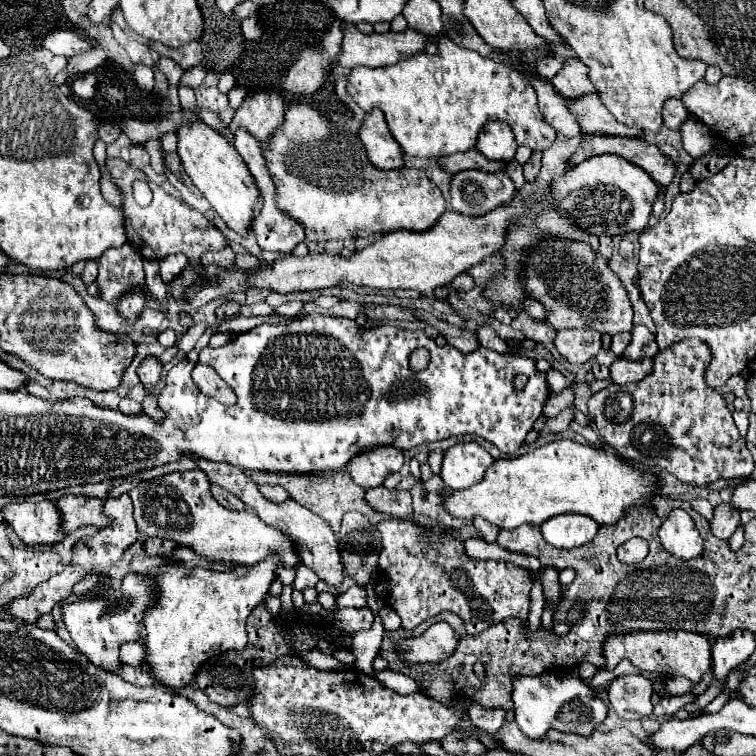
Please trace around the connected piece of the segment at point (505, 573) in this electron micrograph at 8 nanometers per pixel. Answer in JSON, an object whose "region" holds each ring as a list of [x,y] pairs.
{"region":[[[410,520],[378,524],[382,550],[378,570],[386,574],[386,604],[402,618],[402,628],[412,630],[420,622],[442,612],[454,612],[464,620],[468,634],[478,634],[506,618],[528,618],[530,572],[514,562],[476,560],[466,554],[464,542],[452,538],[440,526],[414,526]]]}

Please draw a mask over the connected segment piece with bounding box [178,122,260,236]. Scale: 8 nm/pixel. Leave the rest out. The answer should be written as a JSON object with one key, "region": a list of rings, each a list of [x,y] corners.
{"region":[[[196,122],[190,128],[184,126],[178,130],[178,156],[194,186],[210,202],[210,206],[224,220],[224,224],[234,232],[246,236],[254,222],[254,208],[258,204],[260,190],[238,150],[230,146],[228,140],[222,138],[216,130],[212,130],[204,122]]]}

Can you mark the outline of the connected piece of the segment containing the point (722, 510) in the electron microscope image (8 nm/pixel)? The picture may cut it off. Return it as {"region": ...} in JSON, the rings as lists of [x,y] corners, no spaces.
{"region":[[[720,504],[714,508],[714,520],[710,522],[710,528],[712,534],[716,534],[716,538],[728,540],[738,528],[738,524],[740,524],[740,512],[734,506]]]}

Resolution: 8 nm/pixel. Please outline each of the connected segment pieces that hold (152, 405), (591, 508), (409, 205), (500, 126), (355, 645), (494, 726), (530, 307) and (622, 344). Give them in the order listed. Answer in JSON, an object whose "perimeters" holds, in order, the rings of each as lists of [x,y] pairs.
{"perimeters":[[[[150,394],[150,396],[146,396],[146,398],[144,398],[142,408],[144,408],[144,412],[146,412],[150,418],[156,418],[156,420],[160,422],[162,414],[160,414],[160,408],[156,406],[156,396],[154,396],[154,394]]],[[[554,440],[516,458],[498,458],[482,482],[468,490],[442,494],[442,508],[460,520],[482,516],[490,524],[514,530],[520,524],[544,524],[558,514],[588,514],[598,524],[616,522],[628,506],[648,502],[654,494],[654,476],[624,464],[608,450],[594,450],[574,440]]],[[[290,104],[286,108],[284,126],[280,126],[272,146],[268,146],[264,156],[276,182],[280,210],[288,212],[306,226],[308,240],[326,242],[332,238],[368,238],[372,234],[388,234],[396,230],[424,232],[430,230],[446,210],[440,188],[426,176],[424,170],[376,170],[366,158],[358,136],[348,134],[348,130],[336,130],[336,126],[332,126],[318,110],[308,104]]],[[[488,122],[476,140],[476,150],[490,160],[512,160],[518,144],[506,122]]],[[[376,618],[374,628],[368,630],[368,632],[360,632],[352,638],[352,654],[356,656],[356,662],[354,666],[358,670],[362,670],[364,674],[374,674],[374,668],[372,668],[372,660],[376,658],[378,650],[380,650],[380,642],[382,642],[382,636],[384,636],[384,628],[382,628],[382,622]]],[[[472,704],[466,708],[466,714],[470,716],[470,722],[460,722],[456,726],[456,730],[470,734],[470,728],[476,726],[486,734],[494,734],[494,730],[498,730],[504,722],[504,710],[502,708],[484,708],[480,704]]],[[[526,298],[526,308],[524,308],[530,316],[534,316],[534,318],[538,318],[538,320],[546,320],[546,308],[538,302],[538,300],[534,300],[534,298]]],[[[630,332],[616,334],[616,336],[612,336],[612,346],[610,346],[610,350],[612,350],[616,356],[622,356],[622,352],[624,352],[626,346],[630,344],[630,340],[632,340],[632,334],[630,334]]]]}

